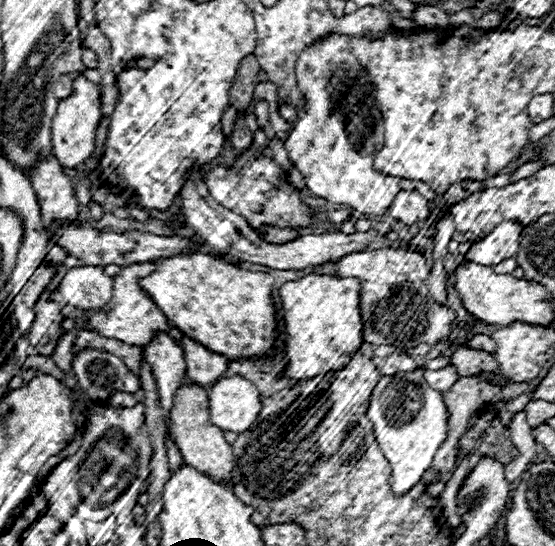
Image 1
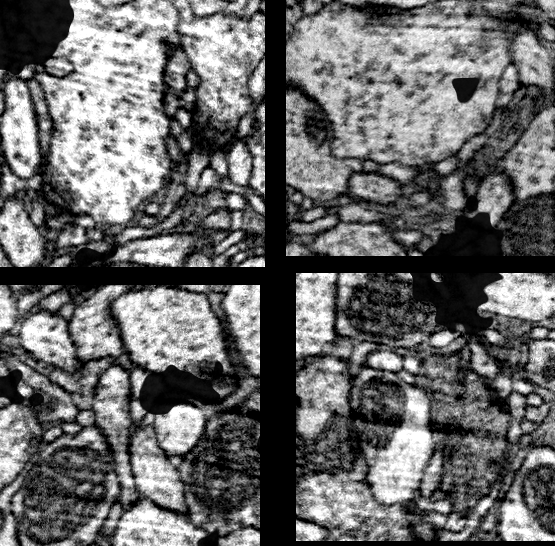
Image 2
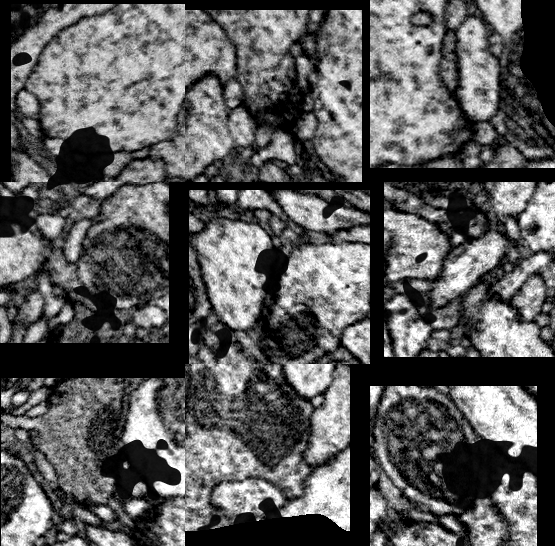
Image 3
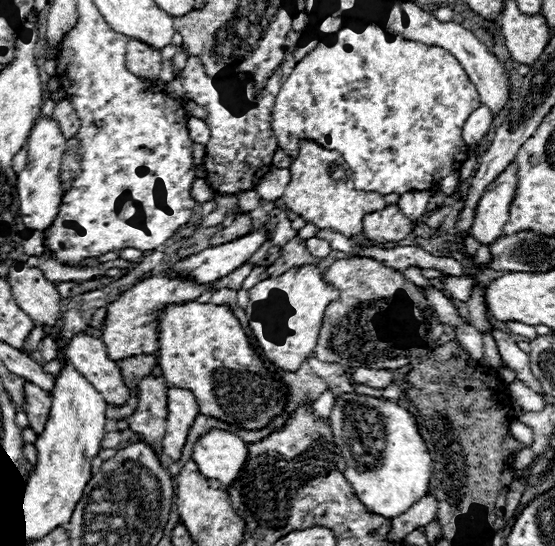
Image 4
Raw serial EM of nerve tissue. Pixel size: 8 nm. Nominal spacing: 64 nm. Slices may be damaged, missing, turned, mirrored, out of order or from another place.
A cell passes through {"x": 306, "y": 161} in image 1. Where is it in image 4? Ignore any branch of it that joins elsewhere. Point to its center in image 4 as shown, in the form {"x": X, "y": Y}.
{"x": 322, "y": 187}

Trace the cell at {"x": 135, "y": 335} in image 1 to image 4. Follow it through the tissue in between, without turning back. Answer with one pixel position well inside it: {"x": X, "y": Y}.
{"x": 133, "y": 328}

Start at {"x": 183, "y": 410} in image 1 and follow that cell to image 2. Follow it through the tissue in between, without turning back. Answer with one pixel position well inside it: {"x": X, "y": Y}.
{"x": 155, "y": 478}

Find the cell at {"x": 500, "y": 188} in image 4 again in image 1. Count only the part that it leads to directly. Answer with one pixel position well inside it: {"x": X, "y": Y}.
{"x": 504, "y": 242}

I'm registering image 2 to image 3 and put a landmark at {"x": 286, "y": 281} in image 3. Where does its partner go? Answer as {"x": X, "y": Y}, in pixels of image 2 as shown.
{"x": 216, "y": 328}

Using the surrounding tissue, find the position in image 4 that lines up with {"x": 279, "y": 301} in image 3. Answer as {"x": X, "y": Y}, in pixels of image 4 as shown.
{"x": 244, "y": 354}

